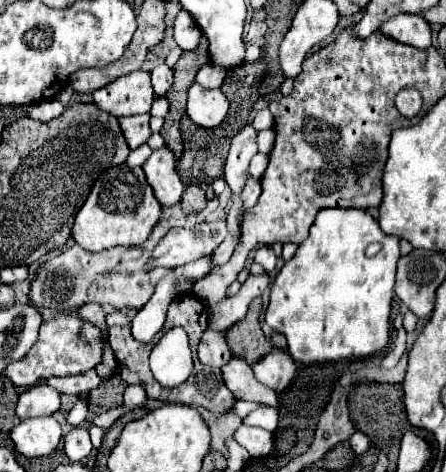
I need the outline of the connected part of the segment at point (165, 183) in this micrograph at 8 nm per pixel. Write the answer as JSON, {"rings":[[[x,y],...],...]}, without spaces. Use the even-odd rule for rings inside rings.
{"rings":[[[166,146],[154,150],[142,168],[162,206],[172,206],[180,202],[184,184],[176,172],[176,156],[172,150],[168,150]]]}

